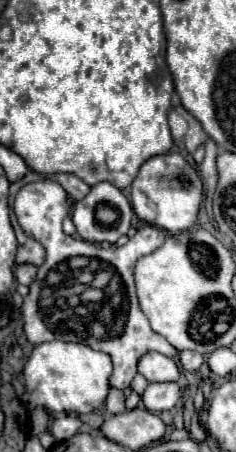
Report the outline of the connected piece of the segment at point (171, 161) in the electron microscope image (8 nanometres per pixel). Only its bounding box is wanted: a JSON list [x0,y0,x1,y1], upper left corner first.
[130,152,204,234]

